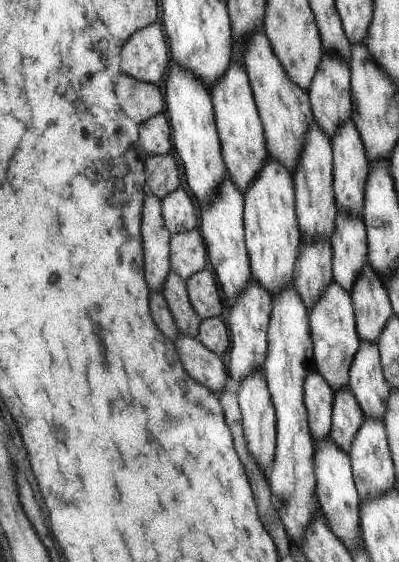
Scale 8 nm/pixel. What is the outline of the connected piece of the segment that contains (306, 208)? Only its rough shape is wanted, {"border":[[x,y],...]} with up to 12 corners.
{"border":[[314,117],[293,168],[301,238],[330,238],[333,148]]}

